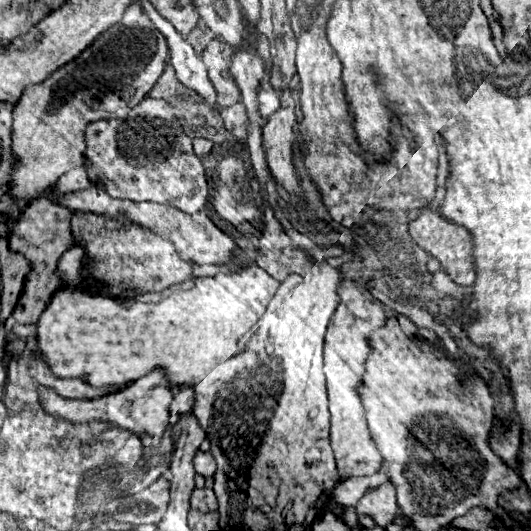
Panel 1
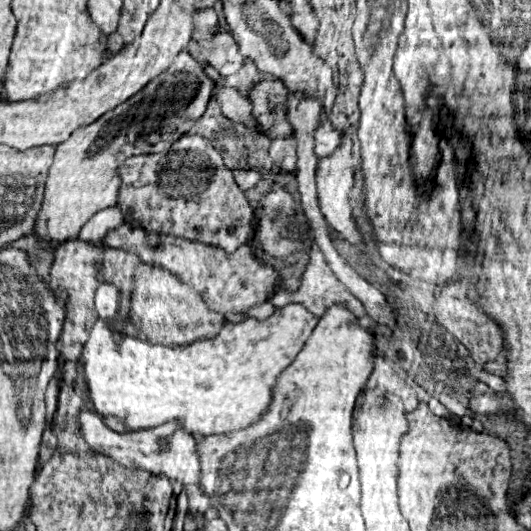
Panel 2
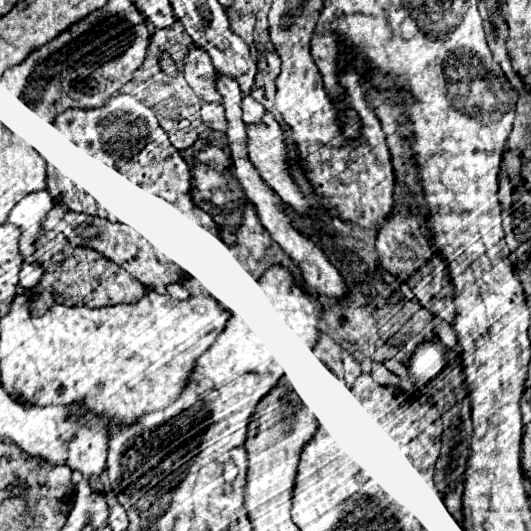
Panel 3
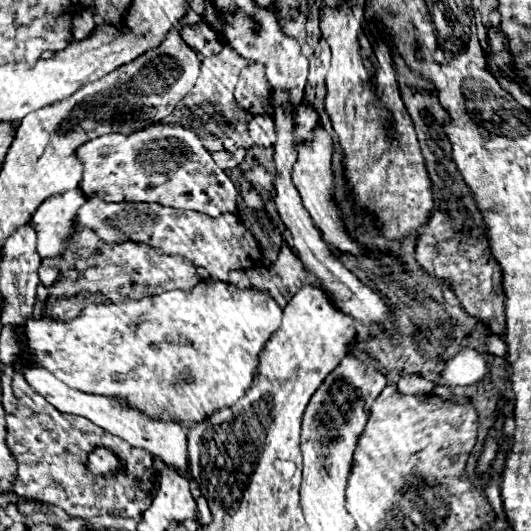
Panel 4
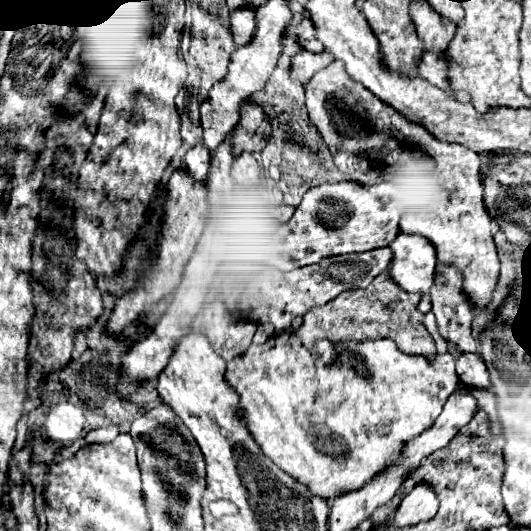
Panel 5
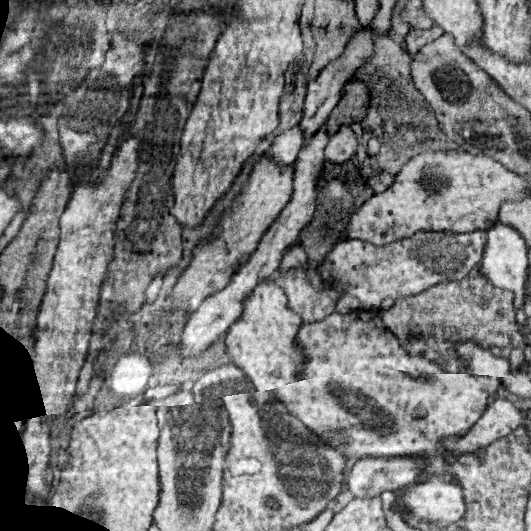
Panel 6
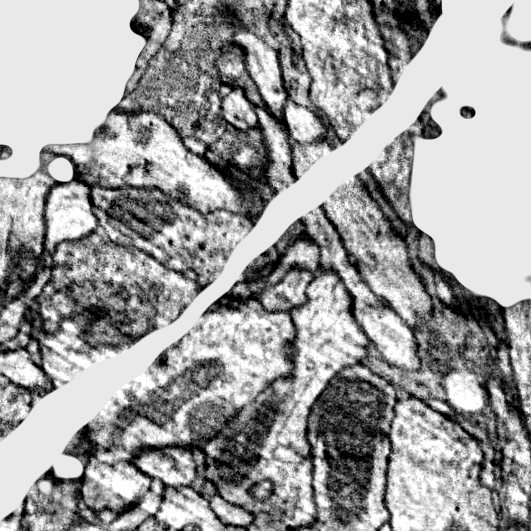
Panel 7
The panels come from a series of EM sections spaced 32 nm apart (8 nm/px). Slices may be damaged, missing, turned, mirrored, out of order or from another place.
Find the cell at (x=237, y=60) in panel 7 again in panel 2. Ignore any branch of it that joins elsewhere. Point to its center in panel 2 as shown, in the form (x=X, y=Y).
(x=270, y=95)

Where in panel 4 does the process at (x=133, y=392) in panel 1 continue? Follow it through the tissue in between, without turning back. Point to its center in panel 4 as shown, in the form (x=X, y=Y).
(x=170, y=441)

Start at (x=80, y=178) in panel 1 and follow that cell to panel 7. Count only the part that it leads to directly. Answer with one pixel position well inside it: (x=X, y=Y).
(x=68, y=215)

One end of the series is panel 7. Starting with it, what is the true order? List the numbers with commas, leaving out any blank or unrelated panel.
7, 6, 5, 4, 3, 2, 1

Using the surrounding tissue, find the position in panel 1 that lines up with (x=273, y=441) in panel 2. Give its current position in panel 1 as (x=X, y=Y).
(x=260, y=371)

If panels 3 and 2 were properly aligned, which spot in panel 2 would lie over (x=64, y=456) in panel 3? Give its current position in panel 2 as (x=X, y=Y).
(x=162, y=471)

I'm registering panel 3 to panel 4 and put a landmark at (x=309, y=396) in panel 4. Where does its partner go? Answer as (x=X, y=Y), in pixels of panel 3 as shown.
(x=258, y=400)

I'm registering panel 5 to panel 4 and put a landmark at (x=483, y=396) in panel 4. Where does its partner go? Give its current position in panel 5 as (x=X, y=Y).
(x=42, y=450)

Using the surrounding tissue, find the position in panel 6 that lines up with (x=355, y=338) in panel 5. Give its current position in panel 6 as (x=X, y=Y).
(x=445, y=333)

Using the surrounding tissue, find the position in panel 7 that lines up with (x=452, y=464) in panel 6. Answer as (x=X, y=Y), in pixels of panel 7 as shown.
(x=97, y=448)

